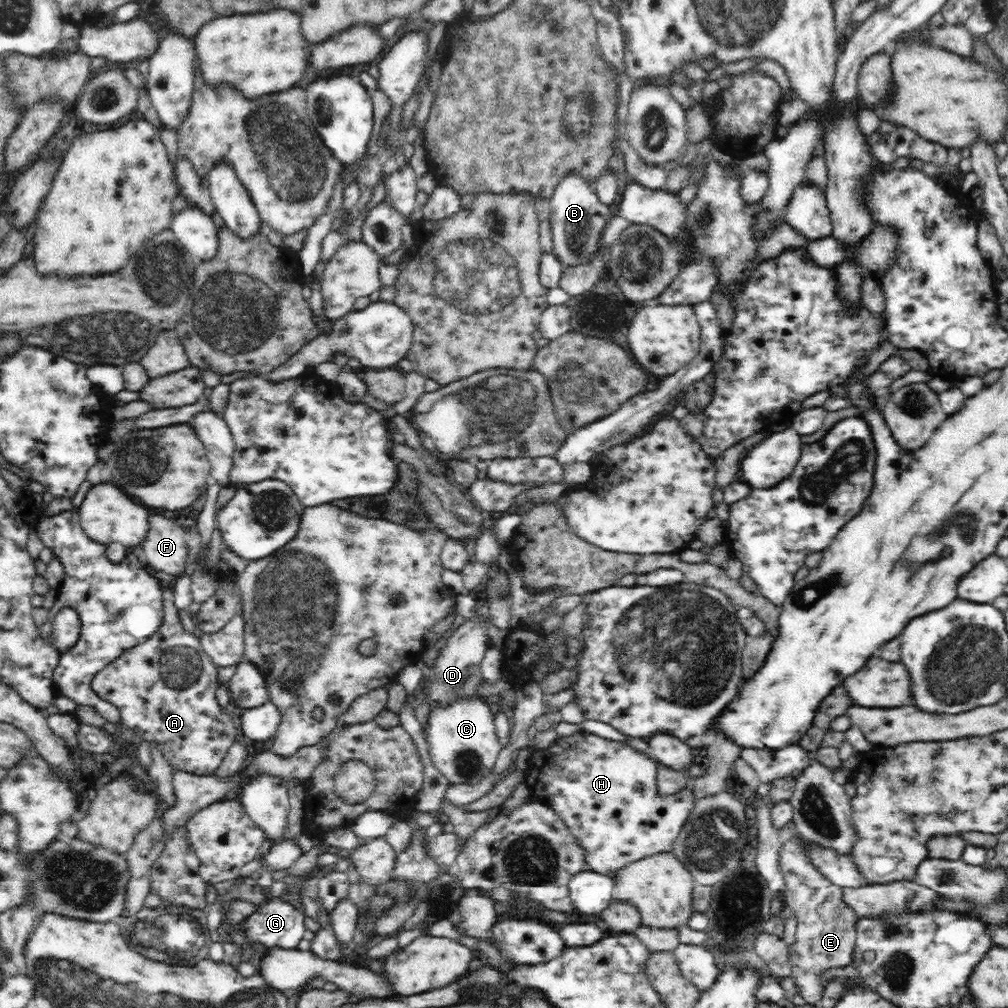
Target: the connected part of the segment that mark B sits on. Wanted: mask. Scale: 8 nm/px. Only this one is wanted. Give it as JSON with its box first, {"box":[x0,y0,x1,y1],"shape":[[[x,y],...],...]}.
{"box":[550,170,610,268],"shape":[[[577,170],[568,171],[550,196],[550,232],[553,247],[551,252],[564,268],[591,263],[600,250],[603,228],[609,222],[610,208],[598,200],[593,183]]]}

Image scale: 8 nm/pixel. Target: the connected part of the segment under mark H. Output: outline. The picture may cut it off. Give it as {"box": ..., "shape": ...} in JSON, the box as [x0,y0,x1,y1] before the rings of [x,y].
{"box":[525,732,696,877],"shape":[[[578,732],[567,737],[558,737],[550,746],[544,749],[532,749],[525,776],[526,785],[530,789],[532,799],[548,807],[552,804],[552,810],[556,810],[558,816],[562,817],[562,820],[565,821],[566,827],[570,829],[570,832],[573,833],[573,835],[577,837],[577,840],[580,841],[580,844],[584,846],[585,852],[588,853],[585,855],[584,870],[599,872],[609,877],[613,877],[622,868],[637,860],[670,852],[673,849],[674,841],[681,831],[682,824],[688,820],[690,812],[692,812],[692,809],[695,807],[696,798],[692,796],[691,790],[678,791],[676,795],[670,796],[662,796],[661,793],[658,792],[657,762],[649,754],[639,752],[626,744],[620,743],[620,741],[602,738],[585,732]]]}

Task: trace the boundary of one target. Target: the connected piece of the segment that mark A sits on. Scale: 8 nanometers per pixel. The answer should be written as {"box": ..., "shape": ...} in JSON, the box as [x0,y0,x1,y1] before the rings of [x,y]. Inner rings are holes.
{"box":[91,584,239,775],"shape":[[[169,584],[164,589],[163,621],[160,628],[146,642],[124,651],[117,660],[106,666],[94,678],[91,687],[104,700],[110,701],[120,711],[121,724],[133,730],[140,741],[156,745],[168,764],[175,770],[210,775],[221,768],[228,749],[236,742],[239,731],[228,709],[217,699],[218,667],[205,655],[198,634],[188,633],[175,605],[174,590]]]}

